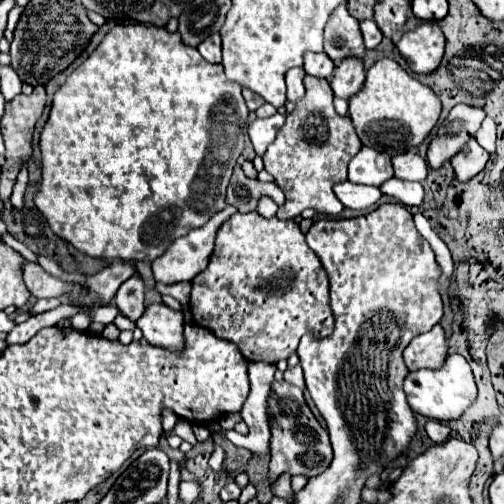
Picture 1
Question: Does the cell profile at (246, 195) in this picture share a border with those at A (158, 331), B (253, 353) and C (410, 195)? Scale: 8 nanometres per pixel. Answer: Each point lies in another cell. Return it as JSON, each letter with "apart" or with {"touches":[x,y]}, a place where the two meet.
{"A":"apart","B":{"touches":[246,212]},"C":"apart"}

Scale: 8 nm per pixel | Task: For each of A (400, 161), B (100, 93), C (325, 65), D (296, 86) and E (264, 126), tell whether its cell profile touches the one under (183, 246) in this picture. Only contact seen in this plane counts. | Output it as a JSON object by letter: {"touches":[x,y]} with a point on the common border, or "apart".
{"A":"apart","B":{"touches":[189,231]},"C":"apart","D":"apart","E":"apart"}

